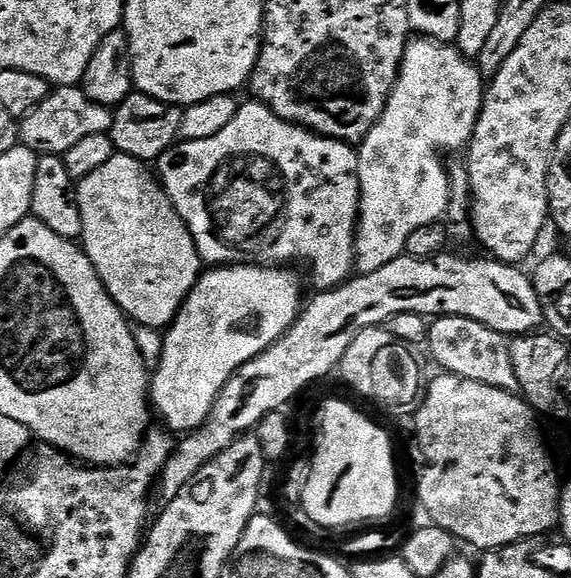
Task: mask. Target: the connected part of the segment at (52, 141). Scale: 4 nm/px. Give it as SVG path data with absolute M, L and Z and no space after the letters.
M54 88L35 111L20 118L21 144L33 150L38 155L63 155L75 147L87 135L108 133L113 122L113 109L108 105L95 103L85 93L84 88L57 89Z

